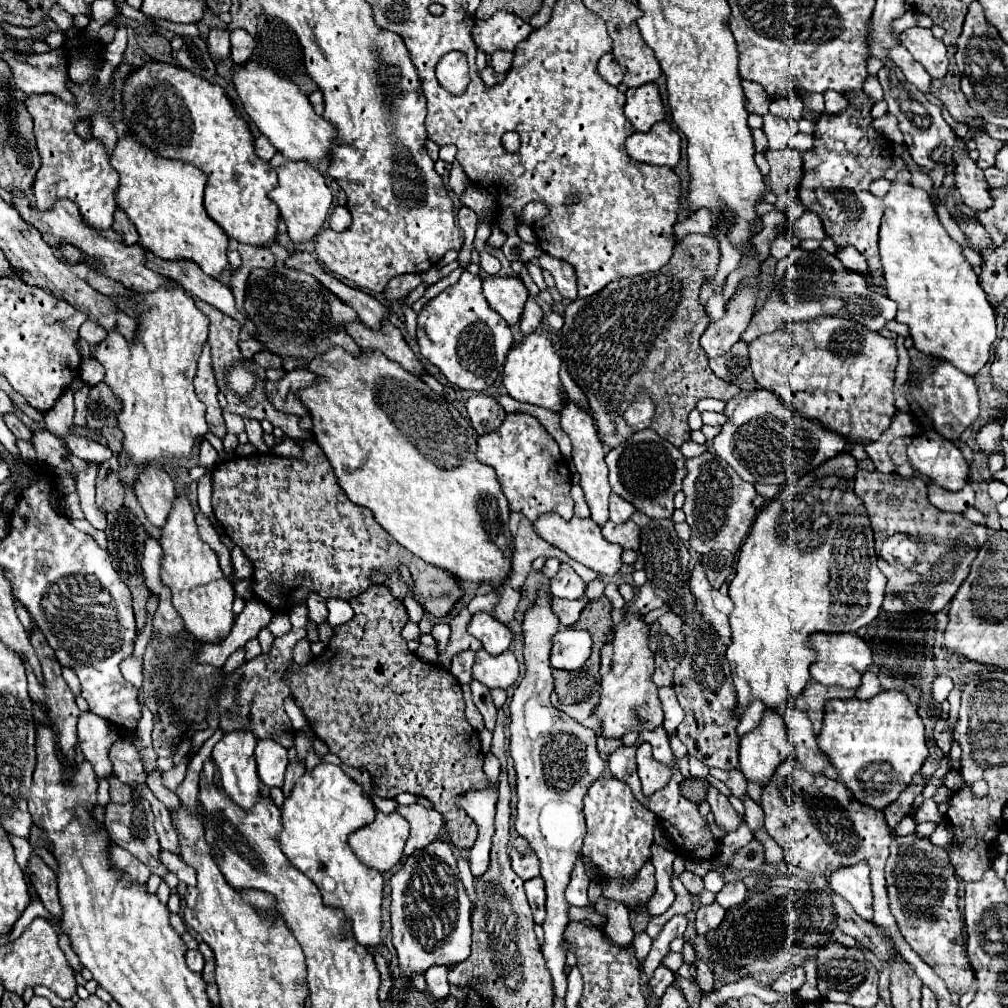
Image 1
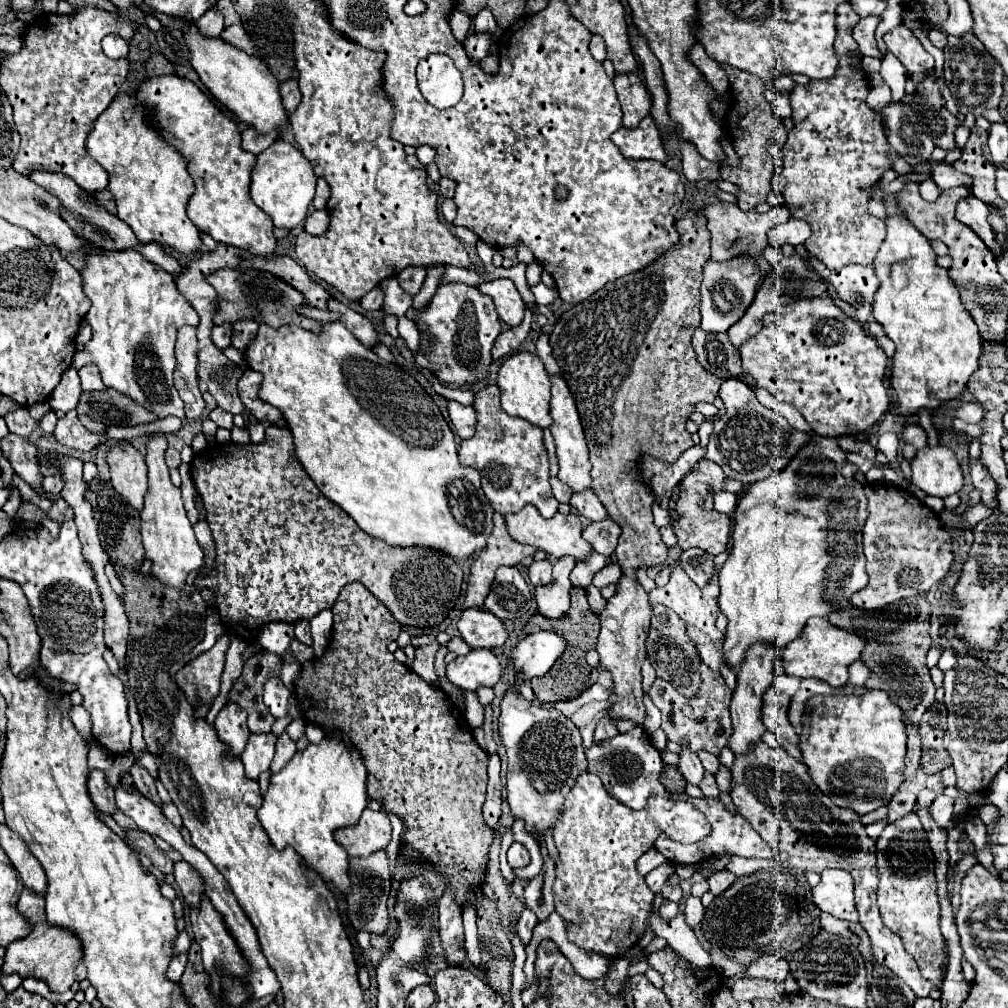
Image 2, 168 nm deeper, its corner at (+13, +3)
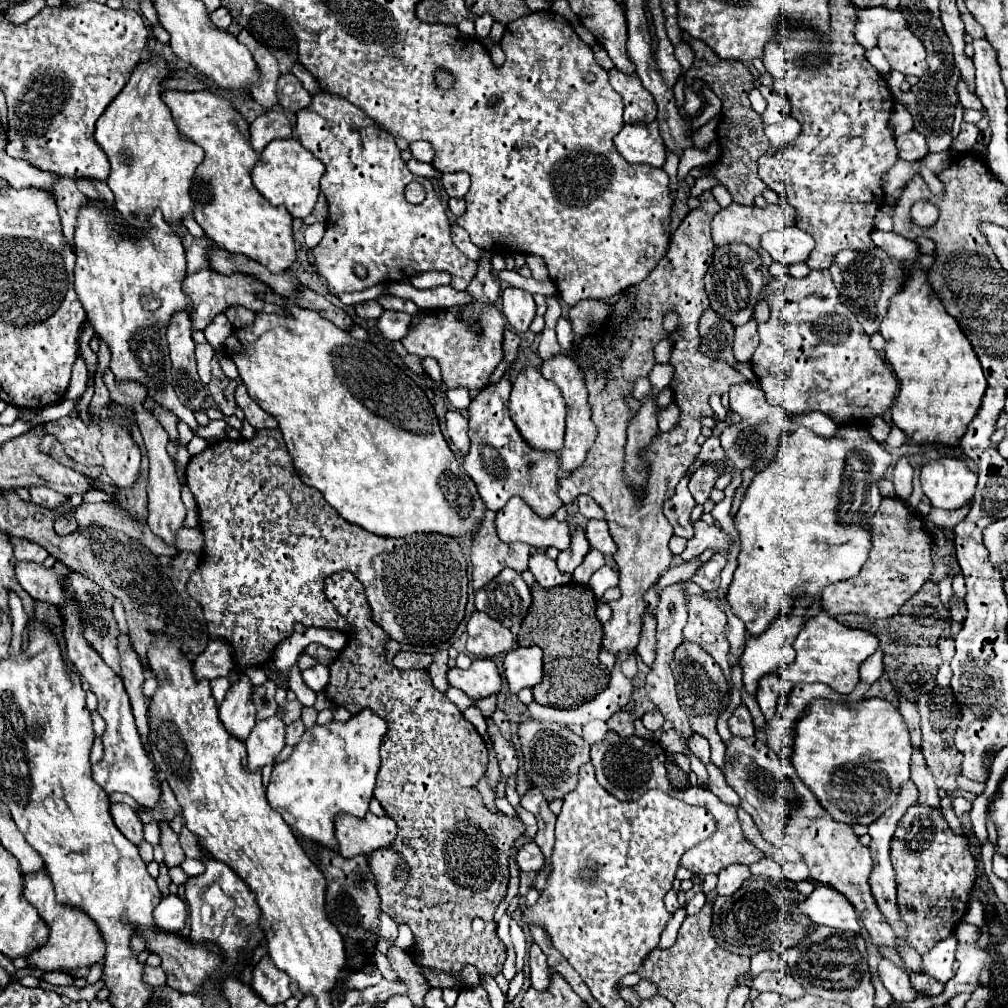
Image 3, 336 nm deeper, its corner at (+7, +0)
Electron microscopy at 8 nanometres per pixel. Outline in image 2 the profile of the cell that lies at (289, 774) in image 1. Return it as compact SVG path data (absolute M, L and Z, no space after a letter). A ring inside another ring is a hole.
M282 732L276 742L276 754L274 754L270 772L274 774L274 772L278 772L278 768L284 768L286 762L294 756L294 752L296 752L296 744L290 740L290 736L286 732Z

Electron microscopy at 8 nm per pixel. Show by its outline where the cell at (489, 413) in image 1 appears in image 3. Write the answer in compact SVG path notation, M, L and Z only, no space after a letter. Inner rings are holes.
M448 411L446 413L446 429L450 441L458 447L458 451L468 453L470 449L470 437L468 437L468 419L460 411Z

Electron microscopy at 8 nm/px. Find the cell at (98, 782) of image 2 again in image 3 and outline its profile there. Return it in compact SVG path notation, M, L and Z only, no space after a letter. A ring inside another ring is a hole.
M112 803L110 813L112 813L116 827L122 831L122 835L126 839L130 839L134 845L138 845L144 839L142 837L142 823L132 807L128 807L124 803Z

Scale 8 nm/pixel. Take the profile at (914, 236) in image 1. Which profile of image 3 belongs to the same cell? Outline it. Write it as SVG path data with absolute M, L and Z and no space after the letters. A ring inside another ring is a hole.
M874 231L872 241L882 247L894 261L902 265L906 271L906 279L900 287L900 291L890 299L888 313L880 323L880 335L886 339L886 361L892 365L896 379L900 383L900 391L896 397L896 403L892 403L890 413L892 421L916 443L944 443L944 445L956 445L960 437L964 435L968 423L974 419L982 395L986 391L986 379L980 367L980 361L974 353L972 343L960 329L958 321L944 309L942 299L936 295L936 291L928 283L928 273L920 269L918 255L920 249L916 241L904 239L902 235L894 231Z

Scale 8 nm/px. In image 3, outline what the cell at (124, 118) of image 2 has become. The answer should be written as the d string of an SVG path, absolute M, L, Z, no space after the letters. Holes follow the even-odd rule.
M153 56L140 62L124 91L120 91L114 103L108 105L96 121L96 143L102 147L112 165L106 183L116 197L116 209L126 223L140 231L150 229L148 219L156 209L164 213L164 221L168 225L182 223L182 219L194 211L190 187L194 171L204 159L202 147L180 137L170 109L160 99L160 81L166 75L168 65L162 57Z

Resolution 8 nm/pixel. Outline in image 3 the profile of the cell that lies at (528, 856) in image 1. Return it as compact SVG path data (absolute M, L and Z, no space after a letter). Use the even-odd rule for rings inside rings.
M530 841L530 843L526 843L526 845L518 851L516 863L518 863L520 871L526 871L526 873L534 871L534 873L536 873L536 871L540 871L540 867L544 865L544 857L540 855L540 849L536 847L536 843Z

